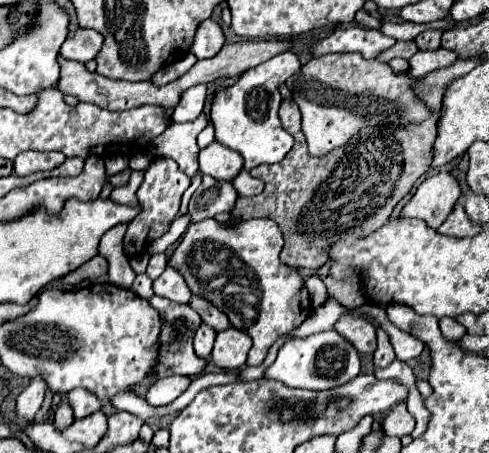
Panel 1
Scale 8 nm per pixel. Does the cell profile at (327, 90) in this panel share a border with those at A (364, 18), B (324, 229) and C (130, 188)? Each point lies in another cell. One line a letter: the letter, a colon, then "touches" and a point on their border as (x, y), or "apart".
A: apart
B: touches (352, 138)
C: apart

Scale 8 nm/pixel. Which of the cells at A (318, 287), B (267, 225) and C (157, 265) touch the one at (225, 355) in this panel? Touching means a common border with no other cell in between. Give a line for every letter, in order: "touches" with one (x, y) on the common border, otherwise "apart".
A: apart
B: touches (249, 336)
C: apart

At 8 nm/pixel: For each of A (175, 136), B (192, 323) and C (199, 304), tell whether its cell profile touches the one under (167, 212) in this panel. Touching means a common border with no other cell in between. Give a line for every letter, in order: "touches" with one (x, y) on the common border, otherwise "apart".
A: touches (175, 162)
B: apart
C: apart

